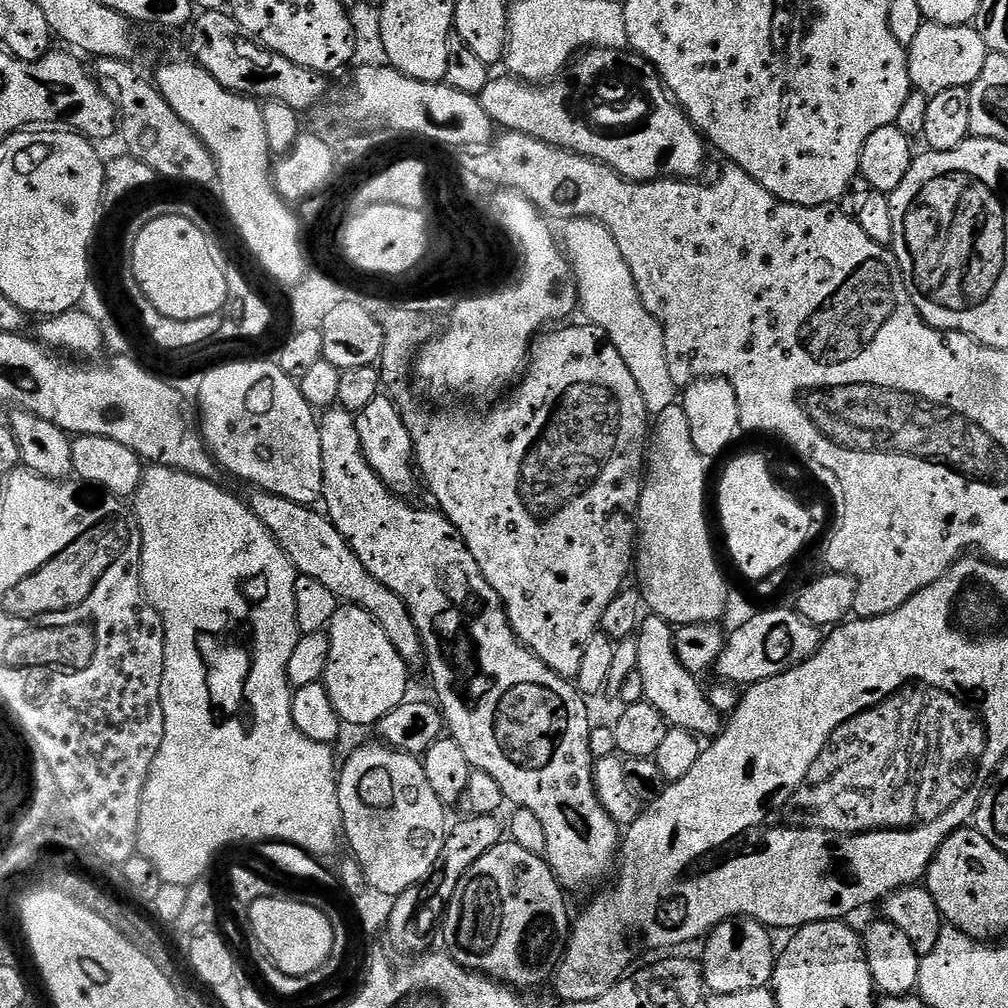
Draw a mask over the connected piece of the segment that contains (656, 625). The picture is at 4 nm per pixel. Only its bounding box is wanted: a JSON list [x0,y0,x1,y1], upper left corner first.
[635,615,722,738]

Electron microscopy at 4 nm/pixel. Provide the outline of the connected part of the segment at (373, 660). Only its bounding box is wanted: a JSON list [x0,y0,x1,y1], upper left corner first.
[322,604,410,725]

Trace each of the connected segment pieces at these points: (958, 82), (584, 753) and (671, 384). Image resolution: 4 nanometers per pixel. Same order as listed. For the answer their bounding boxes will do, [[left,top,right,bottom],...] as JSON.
[[906,22,990,96],[318,406,622,893],[562,216,678,417]]

